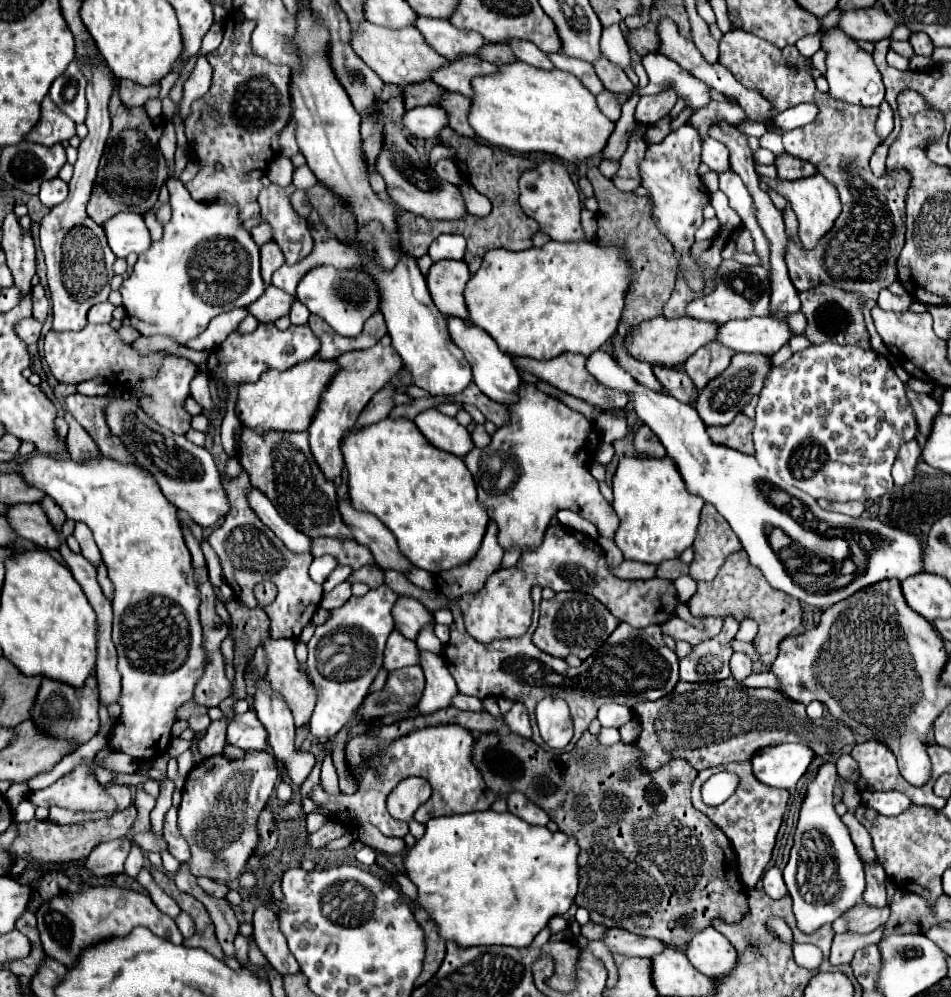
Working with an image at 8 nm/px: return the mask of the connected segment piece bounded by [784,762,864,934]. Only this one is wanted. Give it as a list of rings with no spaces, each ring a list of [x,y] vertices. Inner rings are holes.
[[[830,762],[818,770],[816,780],[808,786],[800,810],[790,860],[784,868],[784,882],[792,898],[796,926],[804,934],[812,934],[820,926],[832,924],[838,916],[844,914],[844,910],[860,902],[864,892],[864,864],[856,852],[854,842],[850,840],[848,828],[834,812],[832,790],[836,778],[838,778],[836,764]],[[828,860],[832,860],[836,868],[824,868]]]

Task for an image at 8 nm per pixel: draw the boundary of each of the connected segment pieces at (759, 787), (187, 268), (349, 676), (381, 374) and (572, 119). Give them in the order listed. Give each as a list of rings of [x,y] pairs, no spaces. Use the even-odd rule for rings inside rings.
[[[750,760],[746,762],[730,762],[726,766],[720,766],[720,768],[708,768],[708,770],[702,770],[698,774],[698,778],[694,780],[694,786],[692,786],[692,802],[694,806],[708,814],[708,818],[712,822],[716,822],[716,826],[722,828],[722,832],[728,836],[728,840],[732,842],[736,854],[738,854],[738,864],[740,864],[740,876],[742,876],[742,882],[746,884],[748,890],[752,890],[758,880],[762,878],[764,870],[766,870],[766,864],[770,862],[772,858],[772,848],[774,848],[774,842],[776,842],[776,834],[780,830],[780,824],[782,824],[782,816],[786,812],[786,806],[788,806],[788,798],[790,798],[790,792],[788,790],[782,790],[782,788],[772,788],[772,786],[766,786],[762,784],[754,772],[752,772],[752,764]],[[720,770],[728,770],[728,772],[734,772],[740,776],[740,786],[738,790],[720,806],[706,806],[702,802],[702,784],[716,772]]]
[[[170,178],[166,186],[170,192],[172,220],[164,226],[164,238],[152,242],[152,246],[138,256],[132,274],[120,286],[120,294],[132,328],[136,328],[142,336],[166,334],[176,342],[186,344],[202,334],[214,316],[256,302],[256,298],[264,294],[266,284],[260,276],[258,246],[252,240],[252,234],[244,230],[236,206],[194,202],[178,178]]]
[[[386,584],[372,588],[366,596],[352,596],[344,606],[332,610],[332,618],[318,626],[308,642],[308,676],[318,688],[318,702],[310,720],[310,732],[318,738],[332,738],[346,726],[362,704],[362,688],[368,688],[382,668],[384,646],[394,630],[392,608],[400,594]]]
[[[388,334],[376,346],[366,348],[366,350],[346,352],[336,362],[338,362],[340,368],[332,376],[332,380],[328,382],[326,390],[322,392],[318,410],[316,410],[316,414],[314,414],[314,418],[312,418],[310,426],[308,426],[310,452],[312,452],[314,460],[316,460],[316,464],[320,466],[322,474],[328,480],[334,480],[336,476],[342,474],[344,460],[342,460],[342,454],[340,454],[340,440],[342,440],[344,432],[354,426],[354,422],[358,420],[360,412],[366,408],[370,398],[384,384],[388,384],[396,376],[396,372],[400,370],[400,356],[392,348]]]
[[[512,62],[496,74],[474,78],[472,88],[470,126],[478,138],[508,150],[542,152],[576,162],[600,154],[614,132],[614,122],[602,114],[596,96],[570,72],[556,68],[546,72],[524,62]]]

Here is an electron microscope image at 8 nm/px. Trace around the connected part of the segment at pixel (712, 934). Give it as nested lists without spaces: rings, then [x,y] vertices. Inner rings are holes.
[[[712,926],[698,932],[684,952],[692,966],[710,978],[728,976],[738,964],[736,948]]]

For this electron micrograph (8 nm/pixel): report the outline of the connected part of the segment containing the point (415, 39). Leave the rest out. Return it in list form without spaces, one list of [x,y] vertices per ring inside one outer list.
[[[370,22],[362,24],[362,32],[352,34],[352,46],[354,52],[382,78],[382,82],[388,84],[418,84],[432,78],[436,70],[448,64],[444,56],[440,56],[420,34],[418,28],[410,26],[404,30],[388,30]]]

